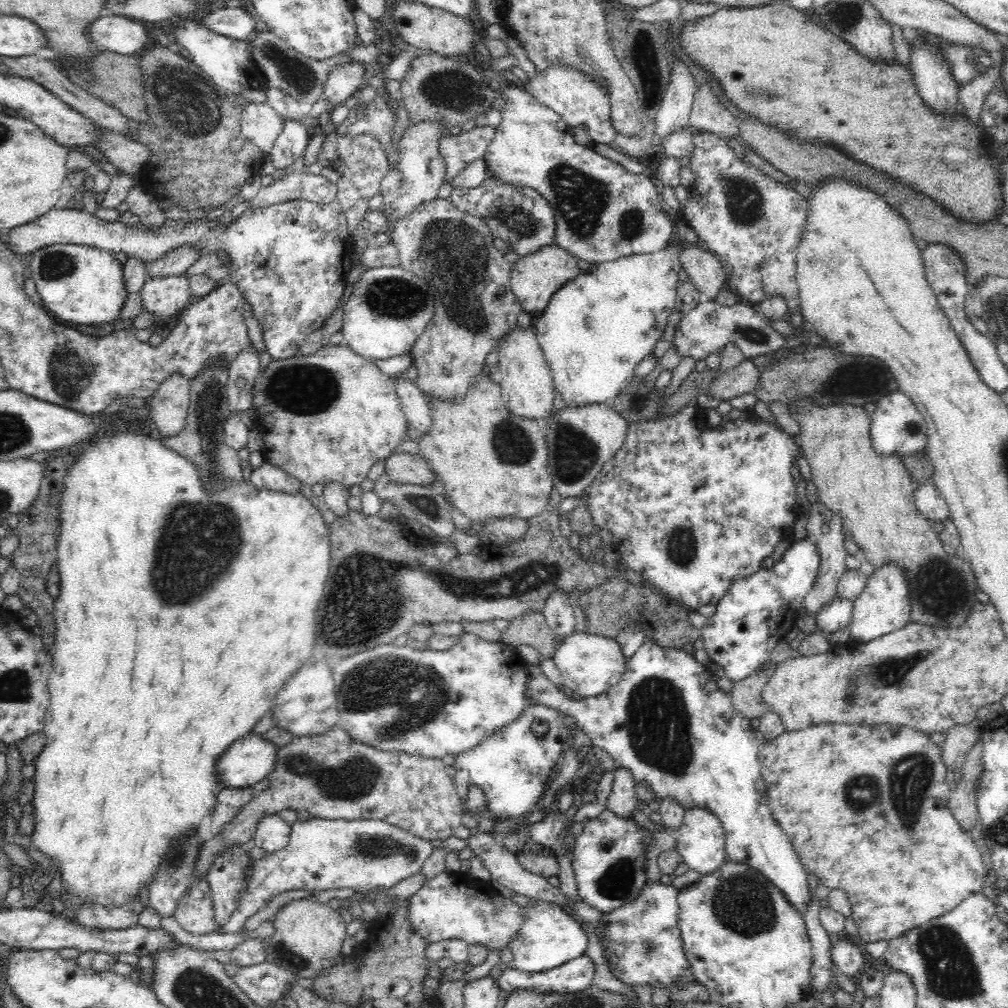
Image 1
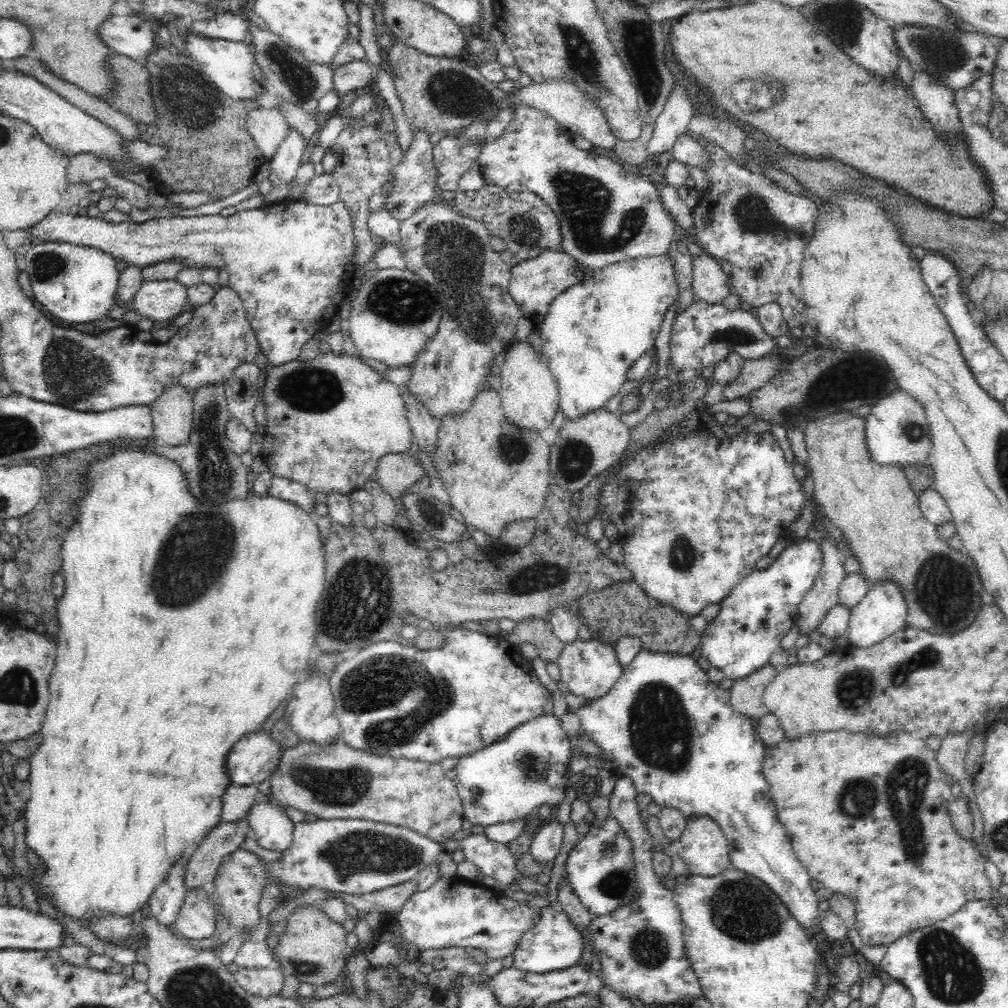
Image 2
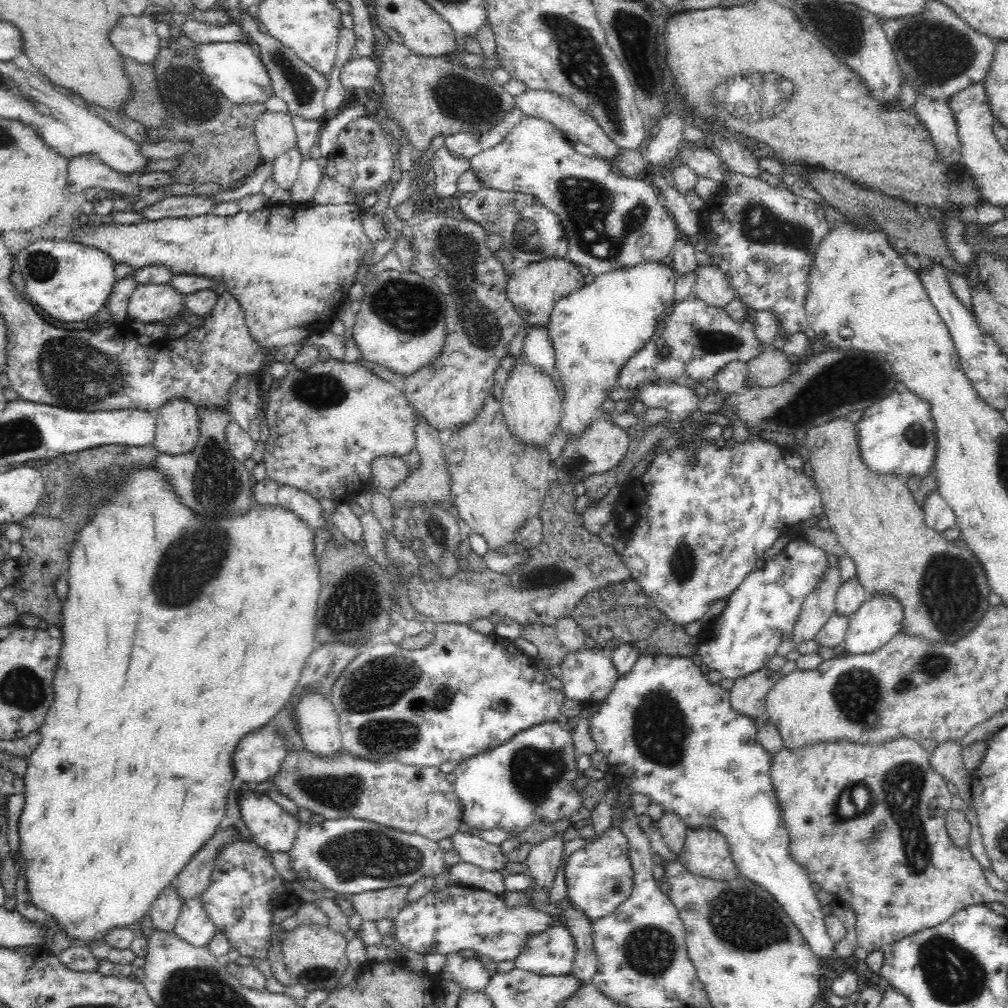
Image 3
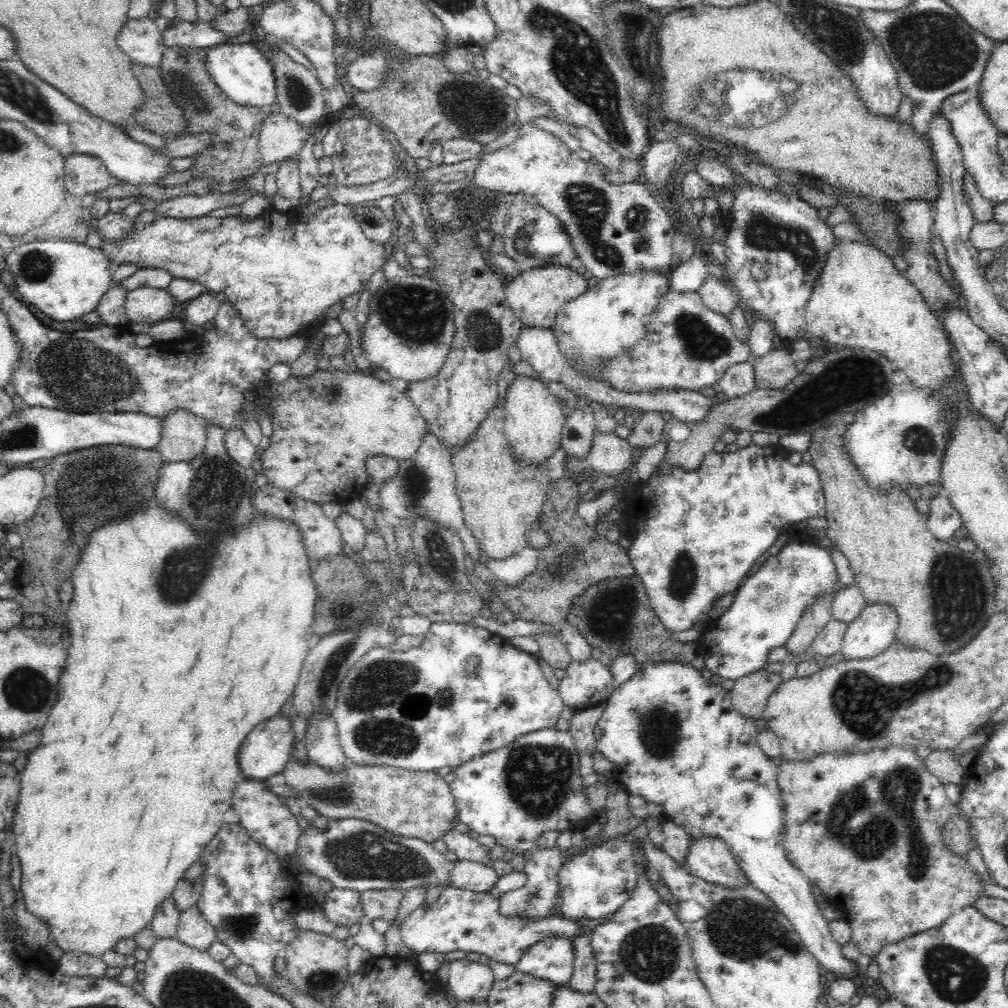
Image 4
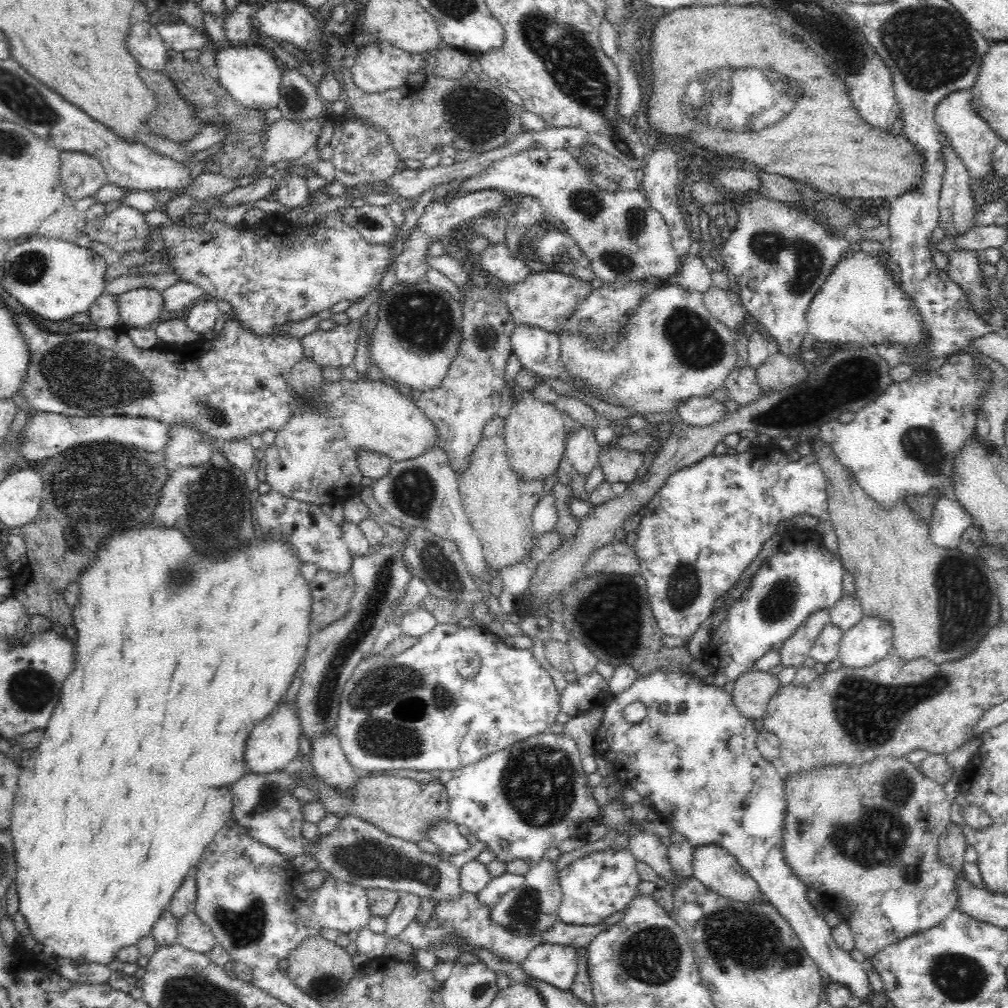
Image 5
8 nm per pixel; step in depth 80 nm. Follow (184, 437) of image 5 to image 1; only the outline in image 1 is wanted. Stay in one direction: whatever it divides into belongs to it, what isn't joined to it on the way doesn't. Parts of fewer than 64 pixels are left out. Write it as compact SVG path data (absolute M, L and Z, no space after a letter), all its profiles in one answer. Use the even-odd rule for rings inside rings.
M170 375L148 402L151 420L162 438L174 438L186 428L190 404L190 381L182 375Z

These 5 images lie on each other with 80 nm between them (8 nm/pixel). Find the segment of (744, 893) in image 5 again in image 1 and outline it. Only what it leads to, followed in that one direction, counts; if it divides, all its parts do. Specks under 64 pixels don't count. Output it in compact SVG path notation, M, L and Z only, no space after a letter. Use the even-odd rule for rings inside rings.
M685 809L676 839L680 860L702 876L716 872L728 857L722 823L706 809Z

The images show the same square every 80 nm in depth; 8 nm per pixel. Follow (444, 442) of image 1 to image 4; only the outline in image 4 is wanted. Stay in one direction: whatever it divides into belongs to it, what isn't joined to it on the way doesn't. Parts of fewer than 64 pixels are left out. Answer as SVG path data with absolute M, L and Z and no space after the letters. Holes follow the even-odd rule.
M498 407L490 409L488 416L478 425L478 434L474 436L474 440L460 450L451 450L452 465L456 474L456 491L458 491L465 523L478 539L482 552L488 559L494 561L506 560L529 546L527 534L543 510L548 488L552 483L547 464L535 468L515 460L510 444L505 438L504 419L505 413Z

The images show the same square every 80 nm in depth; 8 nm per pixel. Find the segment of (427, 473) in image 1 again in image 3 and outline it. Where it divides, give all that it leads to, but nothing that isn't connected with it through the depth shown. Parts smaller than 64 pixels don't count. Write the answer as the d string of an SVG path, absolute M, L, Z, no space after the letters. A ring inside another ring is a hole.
M380 456L371 465L373 485L381 493L390 493L402 478L409 476L407 459L396 456Z

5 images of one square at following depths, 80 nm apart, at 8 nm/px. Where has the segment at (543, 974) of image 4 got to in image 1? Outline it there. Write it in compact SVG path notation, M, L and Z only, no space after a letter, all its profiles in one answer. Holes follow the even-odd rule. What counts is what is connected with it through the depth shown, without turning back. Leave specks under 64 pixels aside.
M537 902L525 910L526 922L518 936L510 942L509 949L514 955L510 965L512 968L528 973L542 973L585 955L588 943L586 932L566 909L554 903Z

